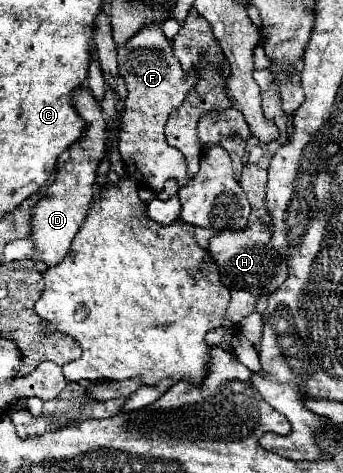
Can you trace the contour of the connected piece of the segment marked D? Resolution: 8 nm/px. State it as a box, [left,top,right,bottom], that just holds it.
[29,87,107,267]

